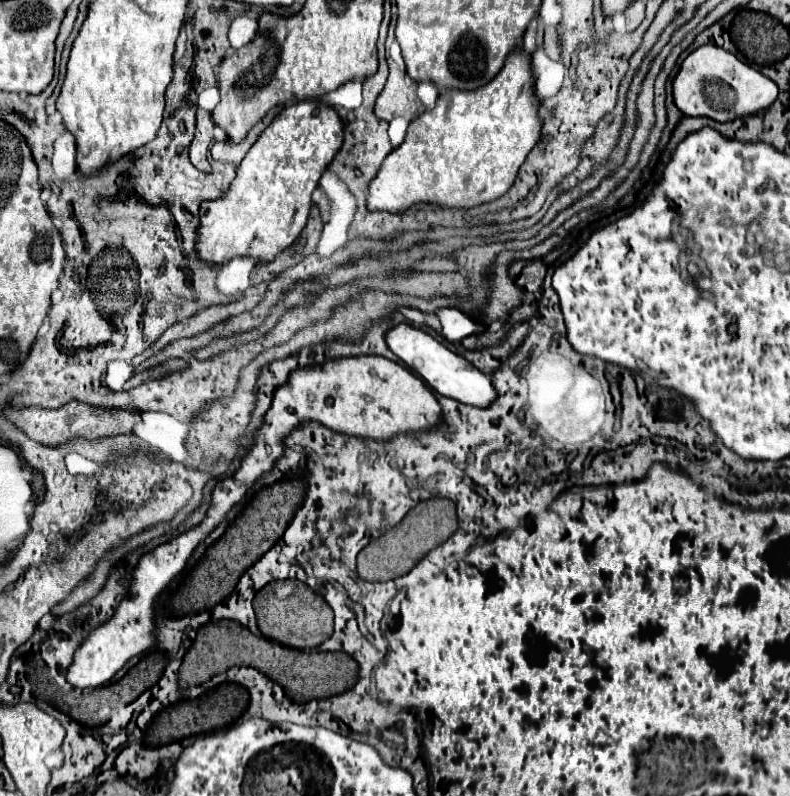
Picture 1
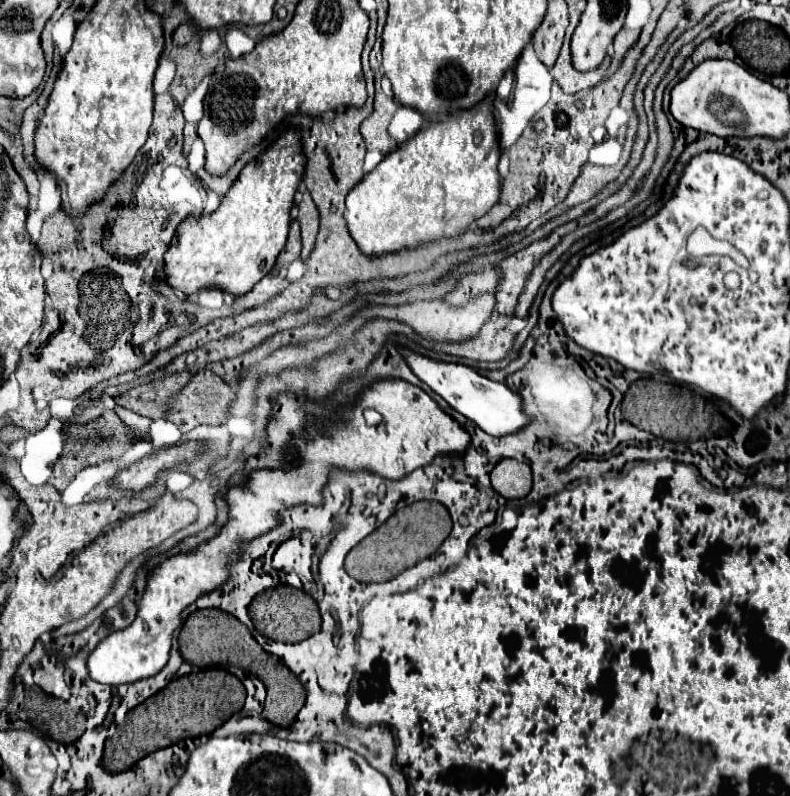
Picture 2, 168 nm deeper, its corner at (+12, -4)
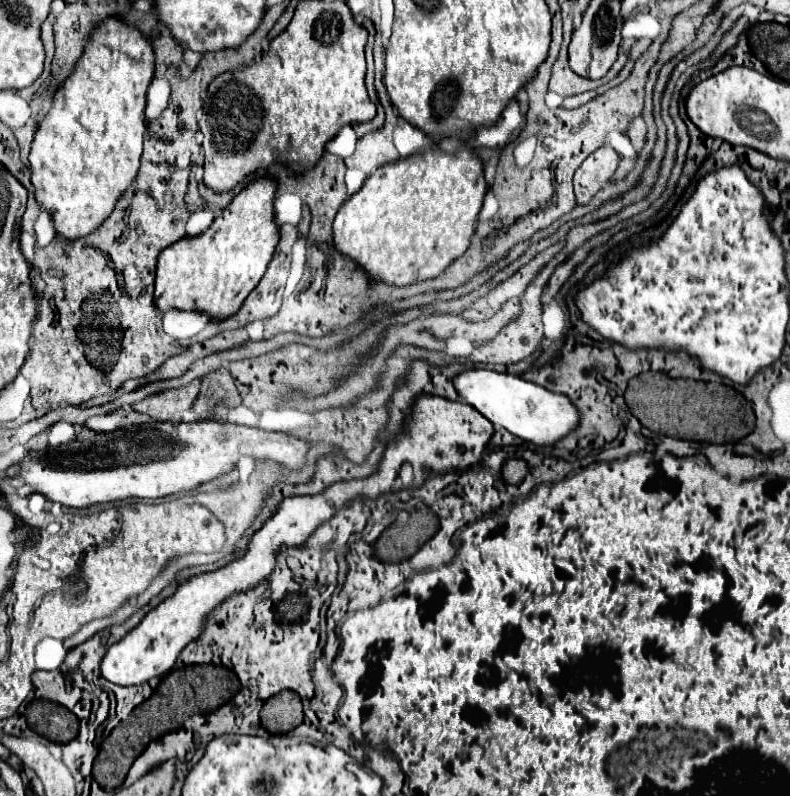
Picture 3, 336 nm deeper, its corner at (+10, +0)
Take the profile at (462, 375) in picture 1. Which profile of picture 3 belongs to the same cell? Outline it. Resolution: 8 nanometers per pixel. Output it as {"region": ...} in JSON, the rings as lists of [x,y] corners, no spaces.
{"region":[[[463,370],[457,376],[453,376],[455,390],[461,398],[461,402],[471,404],[477,412],[481,412],[493,426],[501,426],[513,436],[519,436],[527,442],[539,444],[539,446],[551,446],[557,440],[561,440],[565,434],[569,434],[577,422],[577,410],[569,402],[567,396],[549,392],[533,382],[527,382],[523,378],[501,374],[493,370]]]}

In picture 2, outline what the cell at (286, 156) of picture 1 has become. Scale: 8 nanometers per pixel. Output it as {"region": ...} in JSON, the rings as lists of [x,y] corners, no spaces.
{"region":[[[287,130],[267,152],[241,170],[237,182],[211,216],[189,216],[177,228],[163,256],[167,284],[185,296],[205,288],[217,288],[239,298],[253,290],[253,286],[271,272],[287,242],[291,224],[289,212],[303,168],[305,160],[301,160],[301,148],[297,148],[297,132]]]}

